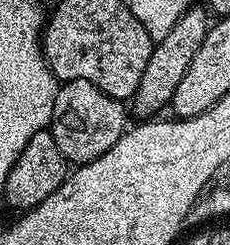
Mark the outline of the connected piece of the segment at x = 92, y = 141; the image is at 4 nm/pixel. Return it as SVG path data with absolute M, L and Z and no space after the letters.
M67 79L58 88L48 130L52 137L56 137L56 145L60 145L60 153L64 153L67 161L74 165L91 163L96 157L108 153L108 149L112 149L112 145L120 141L123 131L127 130L126 111L122 107L125 106L119 100L108 97L108 93L104 93L96 85L83 79Z

